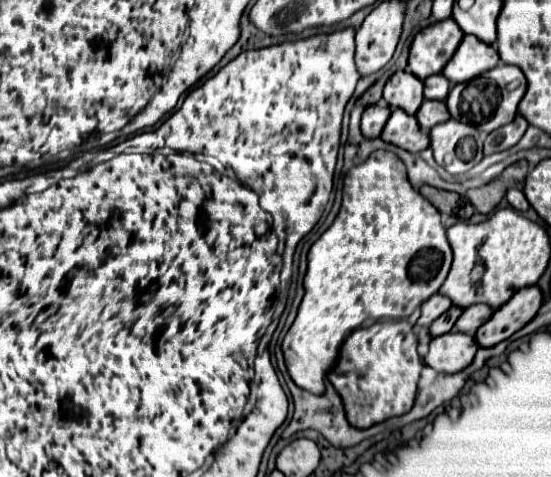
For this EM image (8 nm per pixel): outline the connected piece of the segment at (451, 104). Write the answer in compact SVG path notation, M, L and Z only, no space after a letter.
M499 63L495 69L481 73L469 83L457 83L447 95L447 109L455 121L463 121L467 125L475 125L483 133L491 133L515 119L517 105L525 95L527 81L519 67Z

